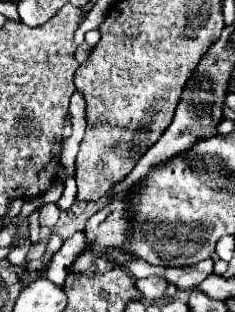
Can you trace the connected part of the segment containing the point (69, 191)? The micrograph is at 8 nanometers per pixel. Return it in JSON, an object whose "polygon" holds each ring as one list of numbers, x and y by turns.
{"polygon":[[72,174,70,178,66,178,64,180,64,194,62,194,62,198,56,202,58,204,58,208,62,208,62,210,68,210,72,204,74,204,74,200,76,200,76,176]]}

